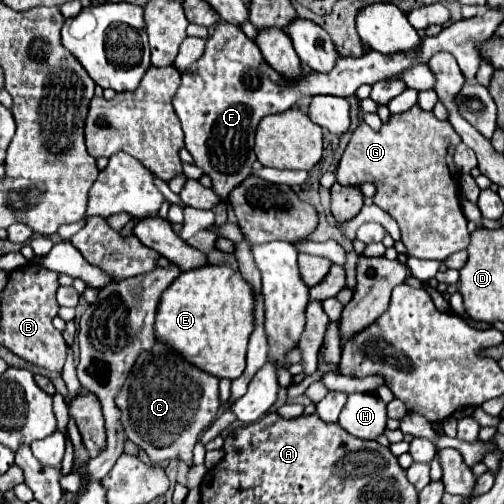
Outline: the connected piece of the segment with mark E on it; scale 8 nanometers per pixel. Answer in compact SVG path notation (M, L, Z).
M204 265L202 269L182 271L172 281L172 285L162 293L156 309L154 333L158 341L168 345L172 351L176 351L180 357L184 357L190 365L198 367L200 371L206 371L220 379L222 377L236 379L242 375L246 367L246 345L254 329L252 309L254 309L252 289L246 285L240 273L232 271L228 265Z

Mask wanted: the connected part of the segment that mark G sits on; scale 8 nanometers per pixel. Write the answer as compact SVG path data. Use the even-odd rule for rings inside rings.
M416 103L412 109L404 113L390 115L386 123L382 123L380 131L374 131L366 123L360 123L348 147L342 153L336 179L340 185L354 187L362 183L374 183L376 195L374 205L386 211L400 227L400 241L408 249L410 257L418 259L434 259L444 261L448 255L456 251L464 251L470 245L470 233L466 227L466 217L460 209L460 183L458 183L458 167L454 165L454 149L462 143L460 135L452 127L450 121L438 121L432 111L420 109Z

